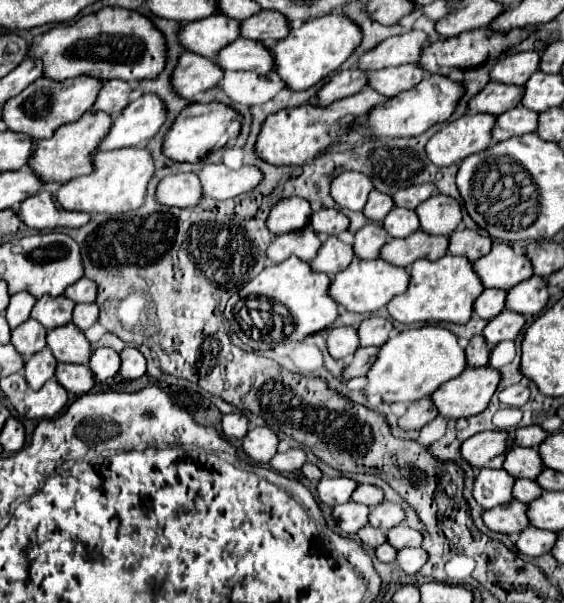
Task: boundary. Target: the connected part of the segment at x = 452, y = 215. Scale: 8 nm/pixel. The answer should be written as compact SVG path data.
M435 194L423 204L417 206L417 216L421 222L421 230L427 234L449 236L461 224L461 204L445 194Z

